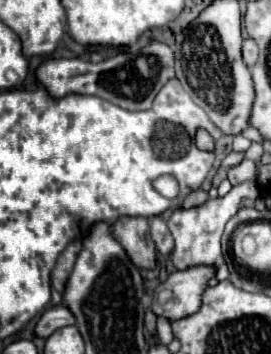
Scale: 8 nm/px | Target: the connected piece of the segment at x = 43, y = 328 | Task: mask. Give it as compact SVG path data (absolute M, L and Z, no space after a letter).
M61 304L61 306L51 306L49 310L43 312L41 320L37 322L35 334L41 336L41 338L47 338L47 336L51 336L55 330L65 328L65 326L71 326L71 324L75 324L75 316L71 314L71 310L69 310L65 304Z

